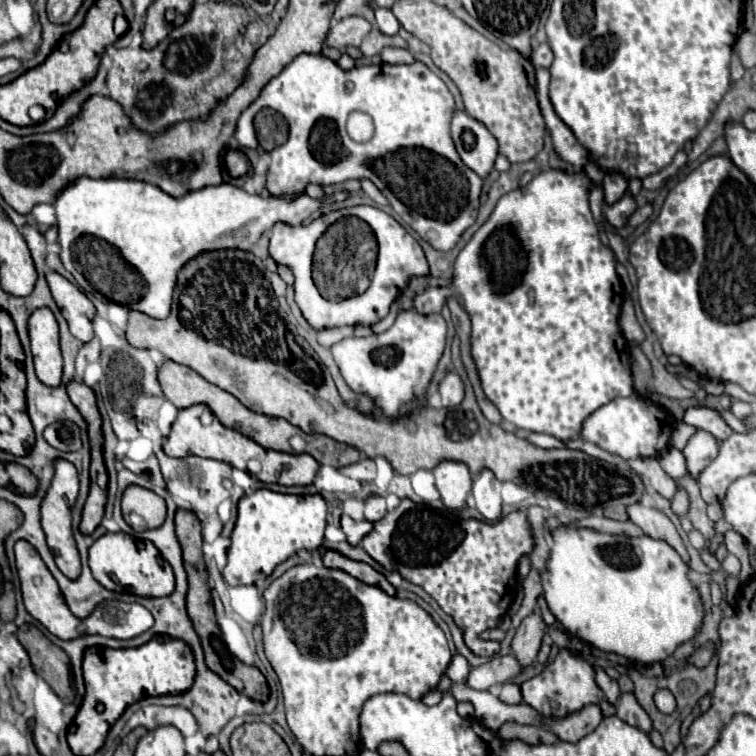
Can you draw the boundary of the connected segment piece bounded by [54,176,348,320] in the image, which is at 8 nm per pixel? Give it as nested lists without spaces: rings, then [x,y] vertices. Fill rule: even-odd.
[[[78,178],[72,186],[64,188],[56,198],[56,216],[58,216],[58,238],[60,238],[60,259],[63,266],[75,278],[77,285],[90,293],[98,290],[110,302],[116,302],[128,310],[144,312],[156,320],[164,320],[170,314],[172,296],[178,282],[178,272],[196,256],[212,250],[226,250],[226,248],[240,248],[250,250],[260,236],[270,230],[276,222],[284,222],[290,226],[302,224],[314,210],[324,204],[348,198],[346,192],[326,196],[324,202],[302,194],[294,200],[282,198],[262,198],[258,194],[248,194],[238,186],[232,184],[218,184],[206,186],[196,192],[188,192],[182,198],[172,198],[162,192],[158,186],[140,180],[126,180],[126,178]]]

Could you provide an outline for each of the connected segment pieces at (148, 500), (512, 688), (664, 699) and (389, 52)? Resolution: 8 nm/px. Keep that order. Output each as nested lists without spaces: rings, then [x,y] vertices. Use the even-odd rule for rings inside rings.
[[[130,486],[122,496],[122,514],[126,524],[136,532],[154,530],[160,528],[166,520],[166,504],[152,490]]]
[[[508,682],[508,684],[504,684],[504,686],[500,688],[498,698],[500,698],[504,704],[520,704],[520,702],[522,702],[520,688],[518,688],[516,684],[512,684],[512,682]]]
[[[658,690],[654,694],[654,704],[662,714],[672,714],[676,710],[676,700],[668,690]]]
[[[384,48],[380,58],[386,64],[412,64],[414,62],[412,54],[408,50],[402,50],[402,48]]]

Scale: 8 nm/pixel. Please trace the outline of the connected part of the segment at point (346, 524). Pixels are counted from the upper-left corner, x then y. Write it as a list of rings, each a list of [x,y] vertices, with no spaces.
[[[342,514],[342,518],[340,518],[340,528],[342,528],[342,532],[346,534],[348,544],[350,544],[350,546],[358,546],[358,544],[362,542],[362,538],[372,530],[372,524],[366,522],[366,520],[354,522],[350,516]]]

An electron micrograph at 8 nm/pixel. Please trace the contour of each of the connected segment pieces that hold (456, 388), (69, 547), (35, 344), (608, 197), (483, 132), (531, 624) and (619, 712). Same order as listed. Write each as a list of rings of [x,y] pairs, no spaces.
[[[450,372],[442,382],[440,382],[440,396],[442,396],[442,406],[444,408],[454,408],[462,404],[464,400],[464,384],[456,372]]]
[[[56,460],[54,466],[56,466],[56,472],[54,472],[52,486],[42,502],[42,528],[46,532],[46,540],[54,554],[56,566],[60,568],[60,572],[64,576],[68,576],[70,580],[76,580],[80,576],[80,568],[82,568],[80,554],[78,554],[74,534],[72,534],[72,506],[76,504],[76,498],[78,498],[78,472],[66,460]]]
[[[38,308],[28,320],[36,376],[46,386],[60,386],[62,382],[62,352],[58,322],[50,308]]]
[[[606,174],[602,188],[604,188],[604,202],[610,206],[614,202],[618,202],[624,194],[626,194],[626,186],[628,180],[624,176],[614,176],[614,174]]]
[[[456,112],[452,118],[452,140],[462,162],[480,178],[486,178],[498,156],[498,144],[488,128],[466,112]]]
[[[532,612],[528,618],[522,620],[512,640],[512,650],[522,666],[528,666],[536,660],[544,636],[546,636],[546,622],[540,616],[540,612]]]
[[[622,694],[616,706],[616,716],[620,720],[624,720],[626,724],[650,734],[652,732],[652,722],[646,716],[646,712],[642,710],[642,706],[634,700],[634,694]]]

